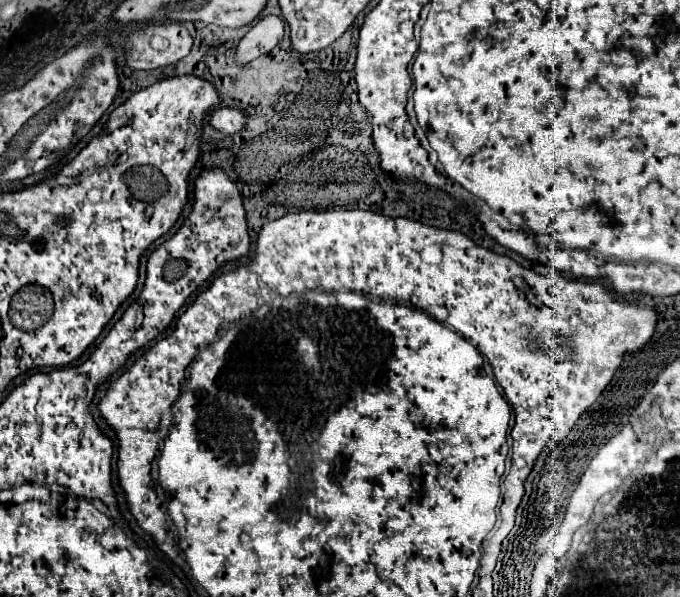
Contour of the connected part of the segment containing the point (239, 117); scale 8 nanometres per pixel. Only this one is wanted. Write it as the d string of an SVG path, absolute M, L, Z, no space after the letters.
M221 107L210 113L210 125L214 129L236 134L242 131L246 123L246 117L234 108Z

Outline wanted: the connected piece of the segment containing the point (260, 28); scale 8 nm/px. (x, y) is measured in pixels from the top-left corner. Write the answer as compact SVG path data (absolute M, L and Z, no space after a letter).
M276 15L262 17L238 43L236 47L236 63L246 65L252 59L272 51L284 37L284 21Z

